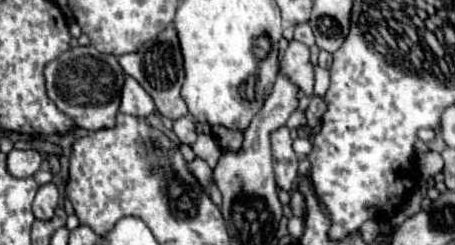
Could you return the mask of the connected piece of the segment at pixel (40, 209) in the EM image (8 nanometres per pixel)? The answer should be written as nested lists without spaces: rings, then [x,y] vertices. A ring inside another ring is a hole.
[[[50,181],[46,185],[40,185],[36,197],[34,197],[34,217],[36,219],[48,219],[52,217],[54,209],[58,207],[58,199],[60,199],[60,193],[58,193],[58,187]]]

